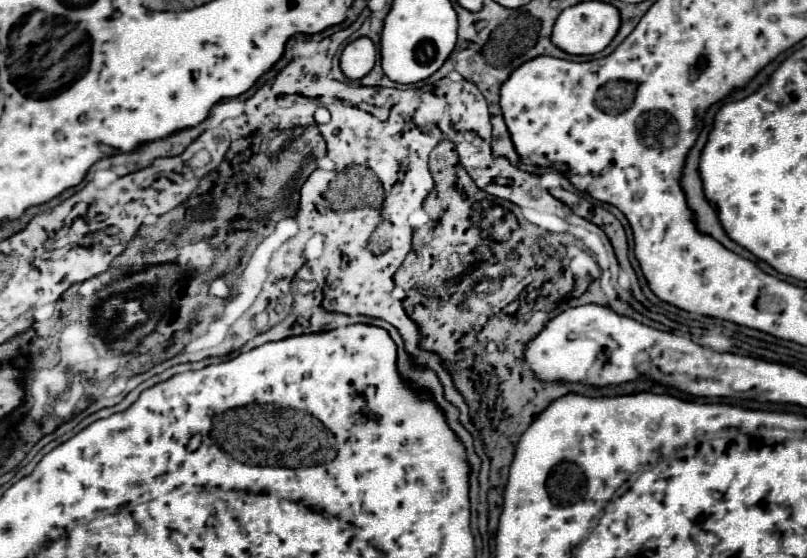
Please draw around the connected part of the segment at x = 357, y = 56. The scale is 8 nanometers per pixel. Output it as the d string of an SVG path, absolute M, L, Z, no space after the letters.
M359 37L357 41L349 43L341 53L341 69L349 79L365 77L375 65L375 45L367 37Z

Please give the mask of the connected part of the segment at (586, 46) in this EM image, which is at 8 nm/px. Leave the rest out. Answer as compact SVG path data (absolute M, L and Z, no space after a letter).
M581 1L565 9L557 17L555 29L551 33L551 41L555 41L555 45L559 45L559 49L563 49L569 55L595 55L611 43L611 39L619 31L619 25L621 25L621 17L613 5L603 1Z

